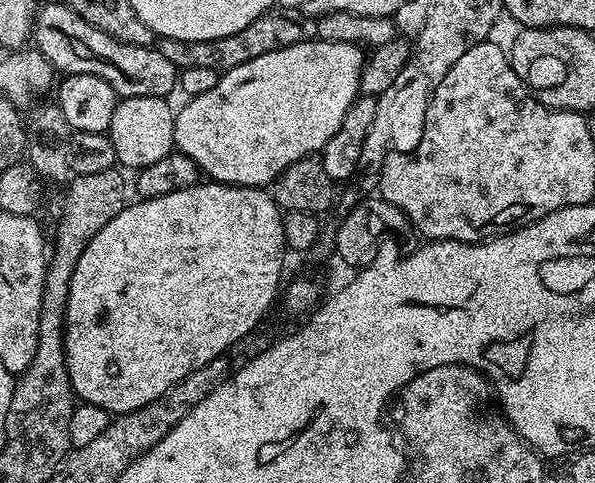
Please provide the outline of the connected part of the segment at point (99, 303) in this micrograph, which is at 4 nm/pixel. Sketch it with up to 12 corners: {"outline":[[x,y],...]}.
{"outline":[[270,192],[124,204],[63,326],[80,402],[163,397],[283,277]]}

